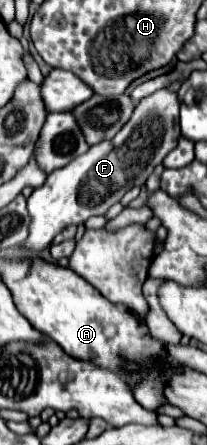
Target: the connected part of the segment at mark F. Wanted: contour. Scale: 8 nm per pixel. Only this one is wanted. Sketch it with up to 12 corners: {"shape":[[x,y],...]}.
{"shape":[[160,89],[114,139],[28,197],[22,245],[104,215],[178,145],[178,95]]}

